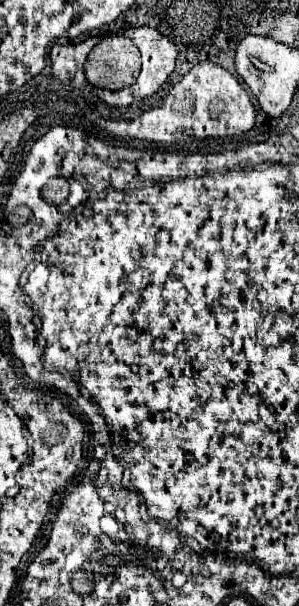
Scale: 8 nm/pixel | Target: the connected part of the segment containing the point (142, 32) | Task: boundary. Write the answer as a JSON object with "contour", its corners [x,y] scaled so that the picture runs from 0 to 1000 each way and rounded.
{"contour":[[[475,43],[475,46],[435,46],[428,63],[448,66],[448,73],[475,86],[475,116],[462,132],[441,142],[462,142],[462,155],[515,152],[528,149],[555,129],[582,119],[595,83],[582,69],[548,63],[528,50]]]}

